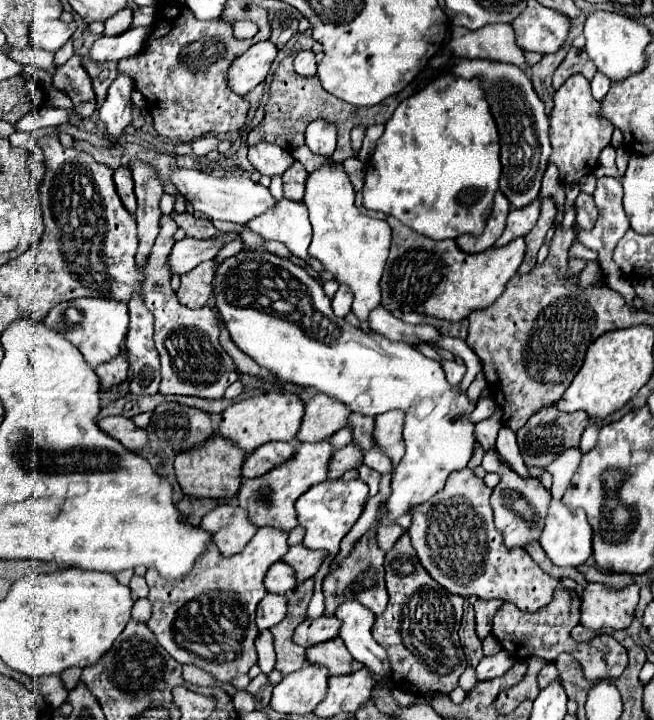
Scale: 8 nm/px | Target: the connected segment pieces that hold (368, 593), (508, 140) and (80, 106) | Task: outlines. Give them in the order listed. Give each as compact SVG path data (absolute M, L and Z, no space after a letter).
M370 529L360 541L354 543L354 549L346 559L342 559L336 569L330 569L330 573L322 581L324 591L324 603L326 603L326 615L334 615L334 609L348 601L348 597L360 601L364 607L368 607L372 613L382 613L388 603L388 593L384 585L384 551L376 545L376 529Z
M452 57L452 75L480 81L500 133L500 191L506 195L512 209L530 205L534 199L538 199L540 181L552 149L548 141L548 117L544 113L544 103L536 95L532 81L512 63L470 57Z
M80 57L68 59L62 67L54 71L52 85L68 95L74 103L74 111L84 119L90 117L96 109L96 95L92 91L92 81L84 67L80 65Z

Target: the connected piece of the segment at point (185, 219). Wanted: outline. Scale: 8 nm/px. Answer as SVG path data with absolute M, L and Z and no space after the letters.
M172 213L172 217L176 219L178 227L186 231L188 237L194 237L194 239L212 239L218 233L218 229L208 219L198 219L198 217L190 215L190 213L186 213L186 215Z

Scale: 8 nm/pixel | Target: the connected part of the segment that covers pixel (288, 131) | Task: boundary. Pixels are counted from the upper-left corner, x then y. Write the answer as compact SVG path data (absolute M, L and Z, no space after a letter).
M292 55L284 57L278 63L278 67L274 71L274 77L272 77L268 103L264 107L266 115L264 115L262 123L248 133L248 145L254 145L258 141L268 141L268 143L274 143L274 145L278 145L286 151L294 151L296 147L304 145L306 125L314 119L324 119L324 121L330 121L338 127L338 161L346 161L348 157L354 155L354 151L350 147L350 129L354 125L370 127L370 125L376 125L376 123L386 123L392 117L394 109L398 107L398 97L396 95L384 99L376 107L356 107L356 105L344 103L338 97L324 91L318 77L308 79L308 77L296 75L296 71L292 69L292 63L294 63Z

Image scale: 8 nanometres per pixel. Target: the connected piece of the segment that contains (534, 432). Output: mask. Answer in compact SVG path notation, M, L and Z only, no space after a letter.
M556 405L536 411L528 419L528 423L518 431L518 447L524 463L528 467L548 467L562 451L580 445L580 435L588 427L588 423L590 423L590 417L584 411L560 413Z

